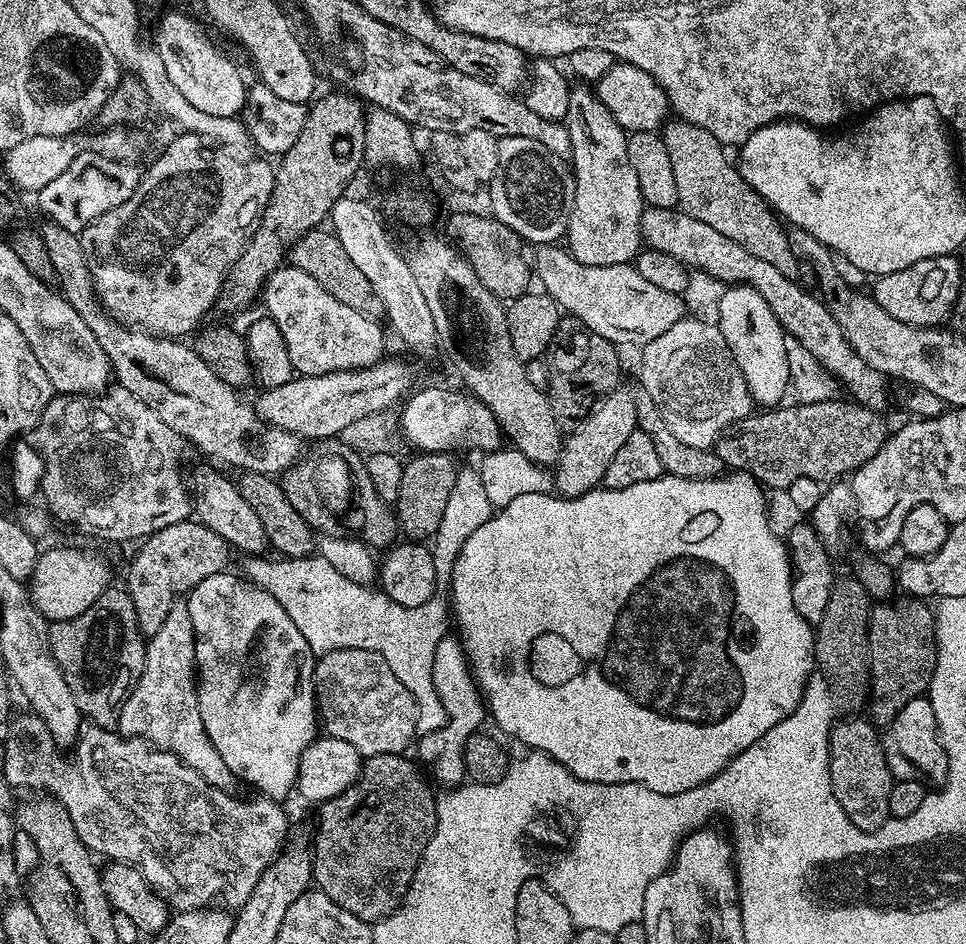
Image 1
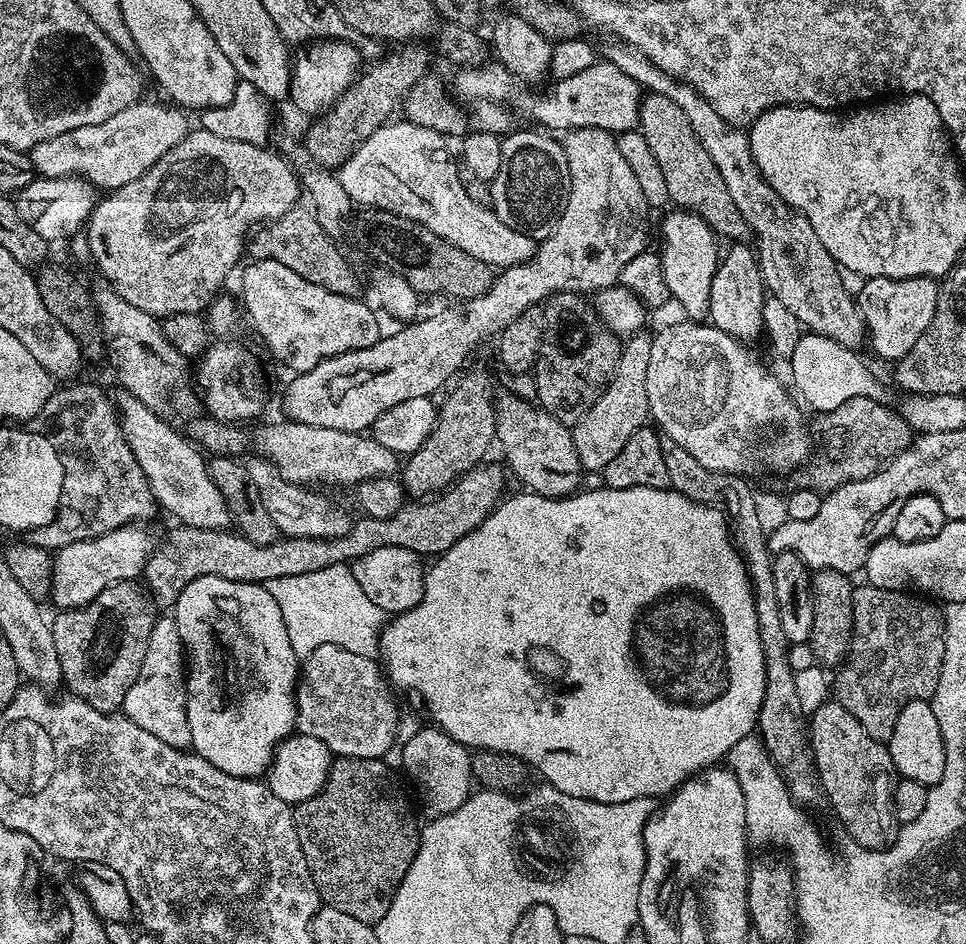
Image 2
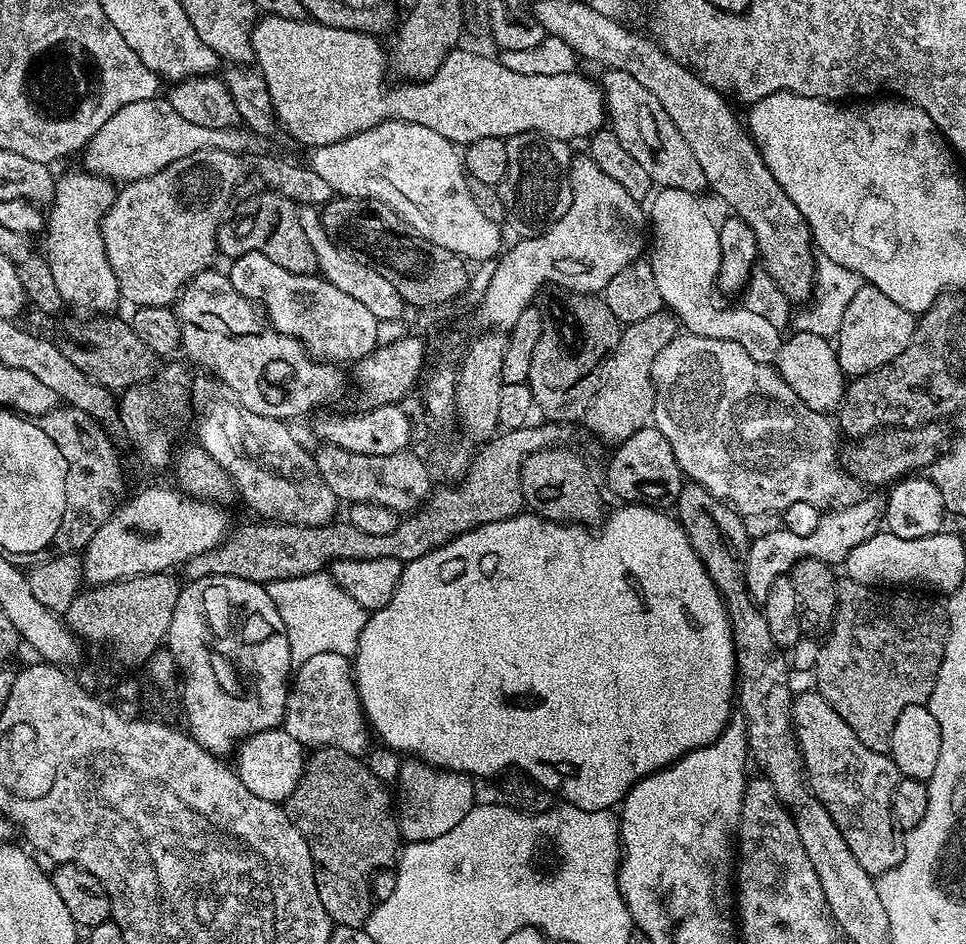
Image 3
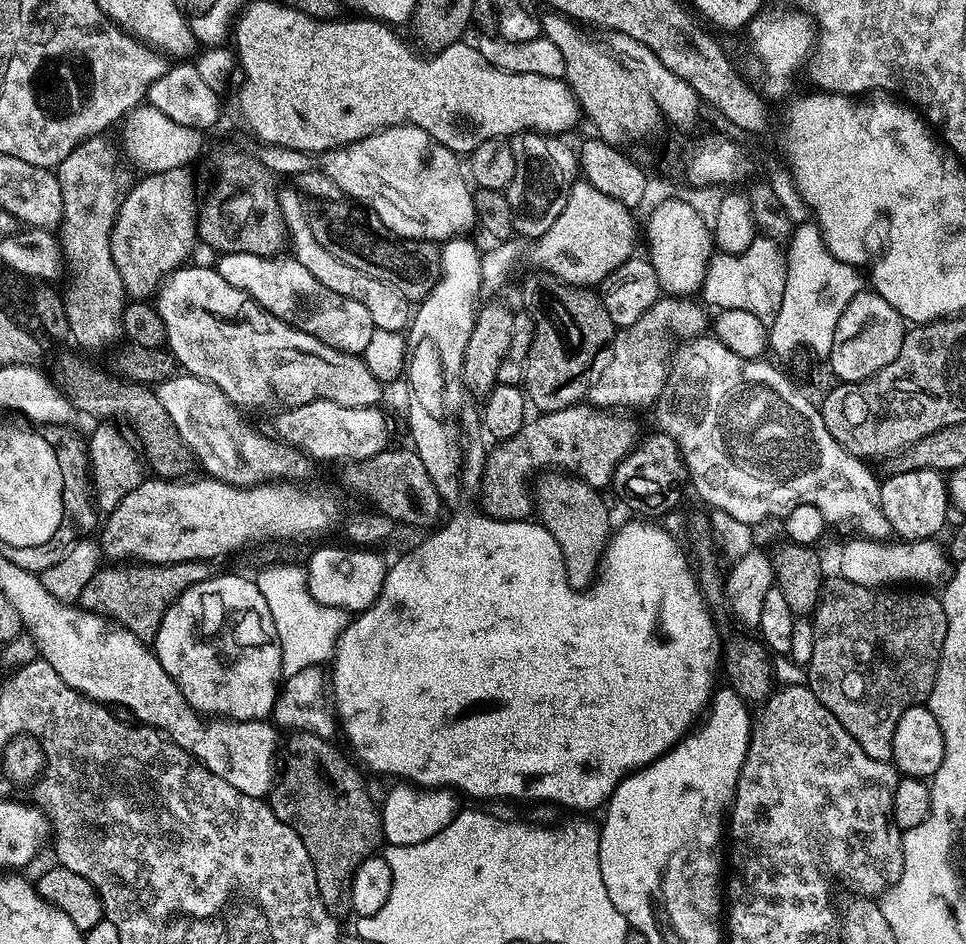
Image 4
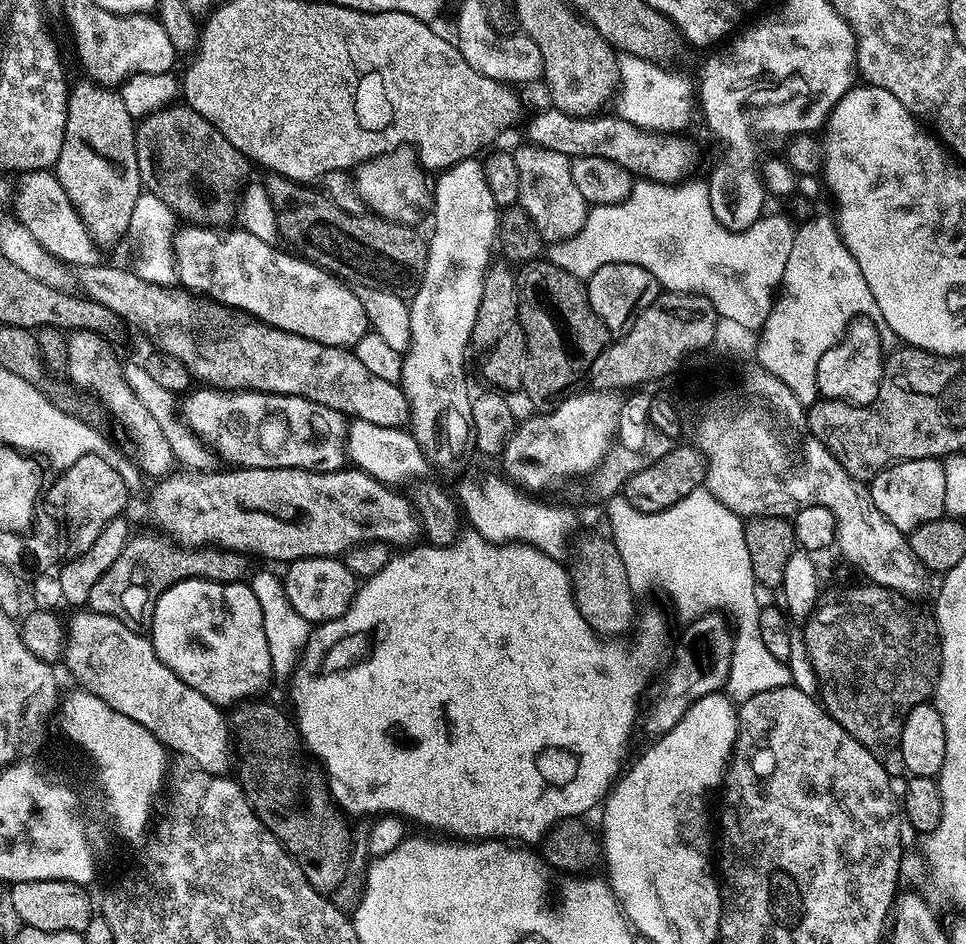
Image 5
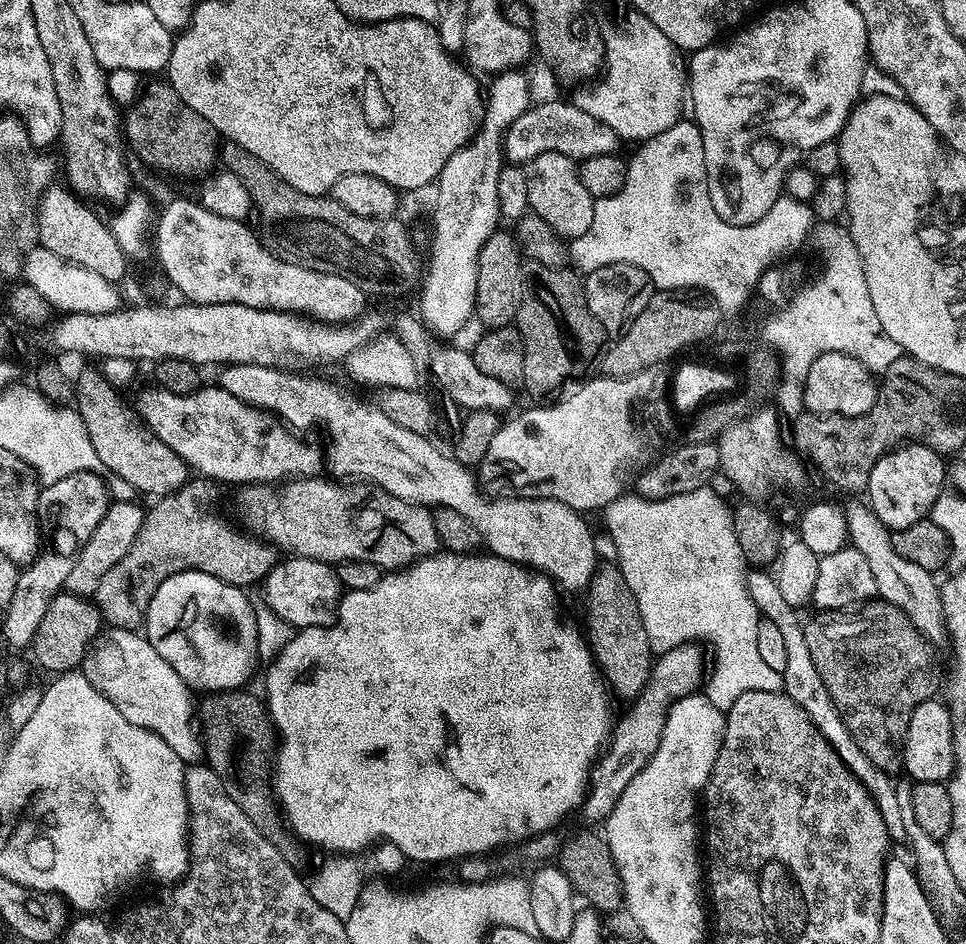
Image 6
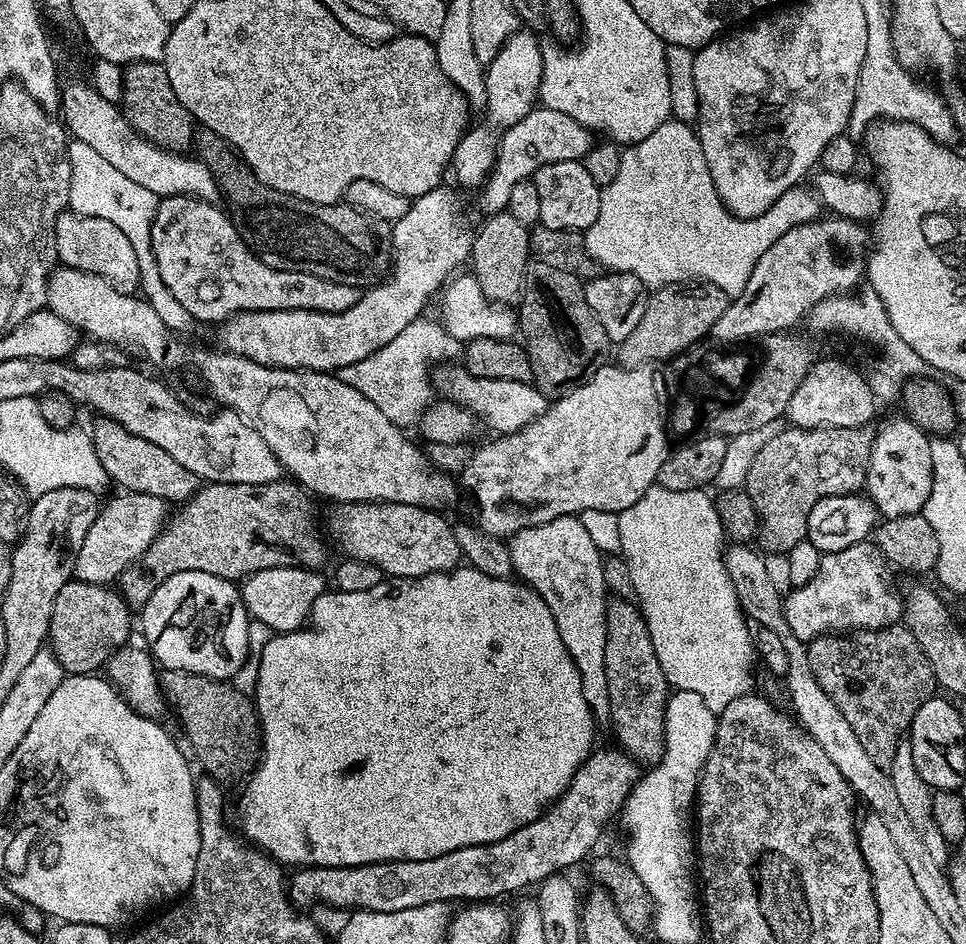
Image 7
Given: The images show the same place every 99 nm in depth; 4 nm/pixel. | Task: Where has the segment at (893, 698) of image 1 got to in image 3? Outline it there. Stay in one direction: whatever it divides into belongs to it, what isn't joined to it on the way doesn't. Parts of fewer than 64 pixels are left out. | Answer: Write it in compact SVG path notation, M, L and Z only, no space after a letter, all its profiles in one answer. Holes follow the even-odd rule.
M849 578L836 582L836 613L831 628L827 629L828 641L820 644L815 673L815 691L820 693L834 710L858 734L862 746L870 746L875 752L888 752L890 738L894 734L894 722L906 706L927 705L936 685L938 670L944 661L948 637L948 609L936 600L924 596L895 596L892 590L860 585Z

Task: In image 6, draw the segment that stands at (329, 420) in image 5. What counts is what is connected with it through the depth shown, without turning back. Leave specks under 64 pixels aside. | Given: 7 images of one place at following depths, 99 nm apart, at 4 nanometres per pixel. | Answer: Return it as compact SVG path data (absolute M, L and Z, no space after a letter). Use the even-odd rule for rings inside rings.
M151 386L140 396L138 411L141 420L147 424L149 430L162 438L174 454L178 454L188 465L189 469L196 468L201 477L211 478L213 481L225 480L235 486L248 486L253 482L267 483L280 482L285 478L316 478L325 471L326 456L312 444L303 444L287 423L280 417L263 409L256 408L253 404L242 402L219 386L202 386L198 391L191 392L188 396L179 396L173 392L166 392L159 386Z

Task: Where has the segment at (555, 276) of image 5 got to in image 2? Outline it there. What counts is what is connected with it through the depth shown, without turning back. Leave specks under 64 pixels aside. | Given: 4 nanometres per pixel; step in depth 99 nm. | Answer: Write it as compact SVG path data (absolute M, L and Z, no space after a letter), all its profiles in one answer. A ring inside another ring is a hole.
M553 292L543 305L544 333L534 375L539 407L563 424L579 422L598 402L618 366L622 340L600 320L591 303L578 292Z

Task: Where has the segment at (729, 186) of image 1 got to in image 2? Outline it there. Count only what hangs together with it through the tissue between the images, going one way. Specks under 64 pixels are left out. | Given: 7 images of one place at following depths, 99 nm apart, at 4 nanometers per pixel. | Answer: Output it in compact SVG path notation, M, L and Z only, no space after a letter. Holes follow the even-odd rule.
M648 92L640 102L638 130L646 142L650 142L650 150L654 158L658 158L658 166L662 166L669 201L701 216L717 237L726 238L728 242L747 241L750 236L748 223L738 212L738 206L734 206L734 198L730 198L726 182L722 182L722 174L718 174L718 166L714 166L710 154L706 154L702 142L698 142L694 130L690 128L690 118L682 114L682 106L670 102L670 98L662 94Z

